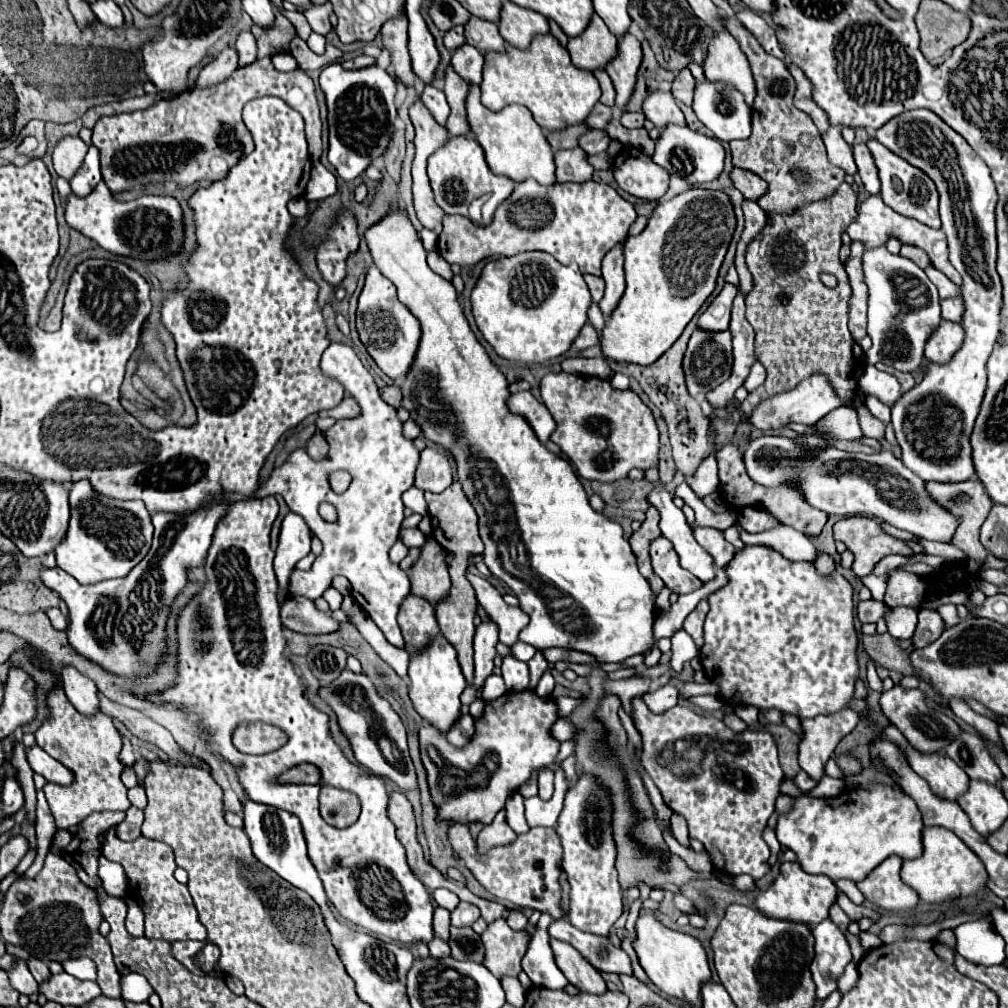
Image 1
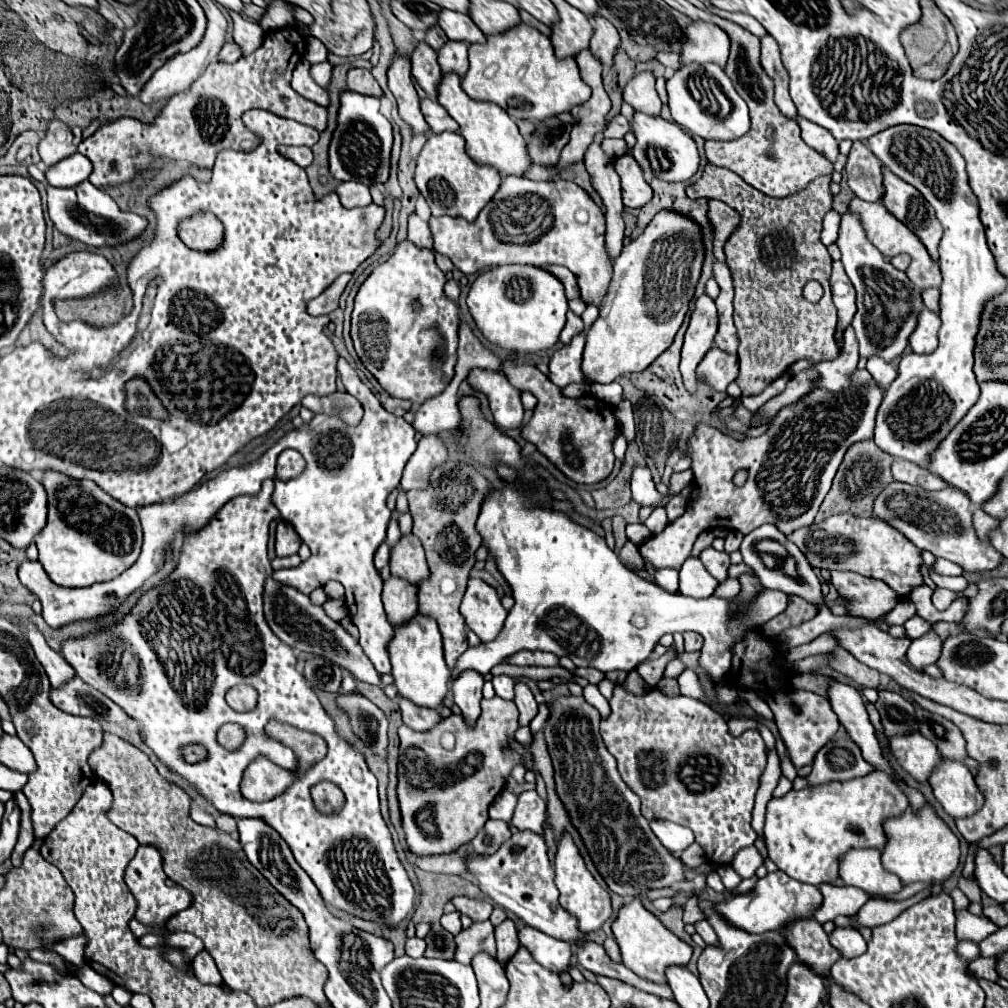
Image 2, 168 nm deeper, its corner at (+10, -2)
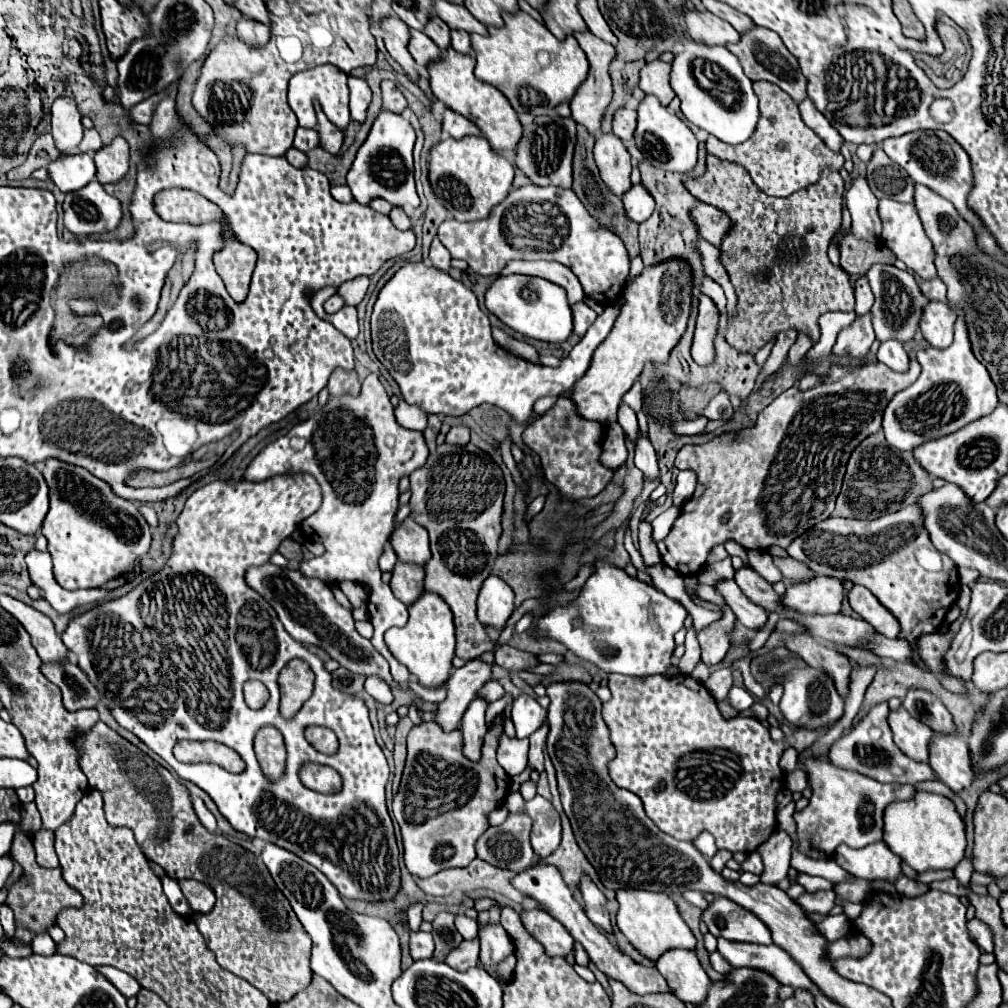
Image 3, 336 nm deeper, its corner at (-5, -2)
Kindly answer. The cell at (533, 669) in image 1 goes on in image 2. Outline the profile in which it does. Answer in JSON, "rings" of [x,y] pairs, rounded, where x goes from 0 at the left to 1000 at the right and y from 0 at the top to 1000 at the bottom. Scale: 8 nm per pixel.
{"rings":[[[515,676],[511,680],[511,693],[509,695],[511,695],[513,703],[515,703],[517,719],[525,719],[525,715],[533,709],[533,695],[531,695],[527,684],[519,676]]]}

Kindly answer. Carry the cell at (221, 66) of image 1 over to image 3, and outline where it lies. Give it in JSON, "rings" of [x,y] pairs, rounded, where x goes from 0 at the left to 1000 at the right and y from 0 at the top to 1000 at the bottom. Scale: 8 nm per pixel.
{"rings":[[[238,17],[234,31],[236,31],[236,37],[250,47],[264,45],[266,39],[268,39],[268,27],[260,25],[260,23],[256,23],[254,19],[248,19],[248,17]]]}

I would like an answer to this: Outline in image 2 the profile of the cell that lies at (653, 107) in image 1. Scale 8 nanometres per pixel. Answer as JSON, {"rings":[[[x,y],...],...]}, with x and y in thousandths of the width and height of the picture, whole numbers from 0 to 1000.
{"rings":[[[648,72],[630,74],[618,88],[618,100],[624,102],[630,110],[638,110],[646,116],[652,116],[656,112],[656,98],[650,90]]]}

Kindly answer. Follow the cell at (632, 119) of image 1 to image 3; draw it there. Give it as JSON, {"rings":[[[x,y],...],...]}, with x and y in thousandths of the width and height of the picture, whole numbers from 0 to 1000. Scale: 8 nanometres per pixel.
{"rings":[[[613,108],[607,116],[607,130],[613,134],[617,140],[625,140],[631,128],[631,110],[627,108]]]}

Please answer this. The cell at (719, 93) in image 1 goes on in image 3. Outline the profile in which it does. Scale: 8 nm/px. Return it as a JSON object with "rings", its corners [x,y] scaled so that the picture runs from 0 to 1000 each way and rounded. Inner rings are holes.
{"rings":[[[683,35],[675,37],[673,43],[677,43],[679,49],[667,59],[665,86],[675,98],[675,110],[687,124],[702,130],[714,140],[738,142],[748,132],[754,110],[746,80],[738,74],[732,57],[720,47],[696,45],[696,41],[688,41]],[[692,59],[696,61],[696,66],[690,66]]]}

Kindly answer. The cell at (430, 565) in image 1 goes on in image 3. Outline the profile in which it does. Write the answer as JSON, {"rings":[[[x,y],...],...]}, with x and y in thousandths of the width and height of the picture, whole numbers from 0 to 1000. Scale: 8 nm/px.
{"rings":[[[403,513],[395,519],[387,531],[387,539],[401,559],[415,559],[421,561],[427,555],[427,539],[425,529],[415,521],[409,513]]]}

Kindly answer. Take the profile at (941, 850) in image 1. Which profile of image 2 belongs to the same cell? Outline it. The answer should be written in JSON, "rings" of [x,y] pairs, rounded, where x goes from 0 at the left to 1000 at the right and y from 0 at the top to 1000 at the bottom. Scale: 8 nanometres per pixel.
{"rings":[[[900,803],[894,811],[886,811],[878,814],[878,826],[882,830],[882,838],[876,842],[876,860],[890,868],[898,878],[902,876],[922,876],[922,878],[934,878],[938,876],[951,860],[951,832],[947,826],[936,816],[936,813],[930,811],[926,803],[914,803],[912,807],[906,807]]]}

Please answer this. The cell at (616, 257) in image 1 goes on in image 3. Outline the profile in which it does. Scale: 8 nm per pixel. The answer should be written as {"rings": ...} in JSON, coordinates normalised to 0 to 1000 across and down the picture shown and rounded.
{"rings":[[[609,132],[595,134],[589,144],[589,158],[595,168],[595,178],[603,184],[603,188],[609,193],[617,195],[627,186],[627,158],[619,142]]]}

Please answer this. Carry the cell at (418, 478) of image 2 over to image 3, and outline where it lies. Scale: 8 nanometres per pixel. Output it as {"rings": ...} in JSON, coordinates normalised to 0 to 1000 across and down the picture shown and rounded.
{"rings":[[[450,422],[444,432],[442,432],[442,439],[450,439],[450,441],[462,441],[466,438],[466,426],[462,422]]]}

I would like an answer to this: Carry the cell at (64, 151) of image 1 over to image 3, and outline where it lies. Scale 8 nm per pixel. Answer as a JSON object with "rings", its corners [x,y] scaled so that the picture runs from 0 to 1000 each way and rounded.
{"rings":[[[58,96],[52,102],[50,112],[52,112],[52,136],[56,140],[56,146],[63,154],[73,152],[83,134],[75,100],[71,96]]]}

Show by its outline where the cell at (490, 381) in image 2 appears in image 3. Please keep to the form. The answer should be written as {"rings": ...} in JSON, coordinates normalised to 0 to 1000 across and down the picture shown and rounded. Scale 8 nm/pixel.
{"rings":[[[403,261],[393,269],[393,273],[379,285],[371,309],[369,309],[369,342],[375,358],[385,366],[385,370],[395,380],[399,394],[403,400],[417,402],[423,410],[431,412],[448,412],[456,414],[462,412],[466,406],[486,400],[492,402],[508,412],[510,418],[520,420],[526,416],[528,402],[534,394],[540,392],[558,392],[560,388],[567,385],[567,382],[581,370],[587,350],[591,344],[601,336],[609,322],[609,307],[607,303],[601,303],[599,311],[591,316],[591,320],[583,326],[583,330],[577,334],[577,338],[567,346],[563,354],[558,356],[554,364],[540,364],[532,360],[524,360],[510,350],[504,350],[502,346],[496,346],[488,338],[486,332],[486,318],[476,309],[472,293],[456,279],[446,275],[444,271],[423,265],[421,261]]]}

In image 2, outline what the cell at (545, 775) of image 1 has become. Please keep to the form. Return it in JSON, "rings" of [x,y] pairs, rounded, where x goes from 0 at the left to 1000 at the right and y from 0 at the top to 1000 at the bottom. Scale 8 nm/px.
{"rings":[[[519,785],[515,789],[515,797],[509,807],[509,818],[513,822],[525,822],[531,826],[539,826],[541,816],[541,797],[533,789],[533,785]]]}

